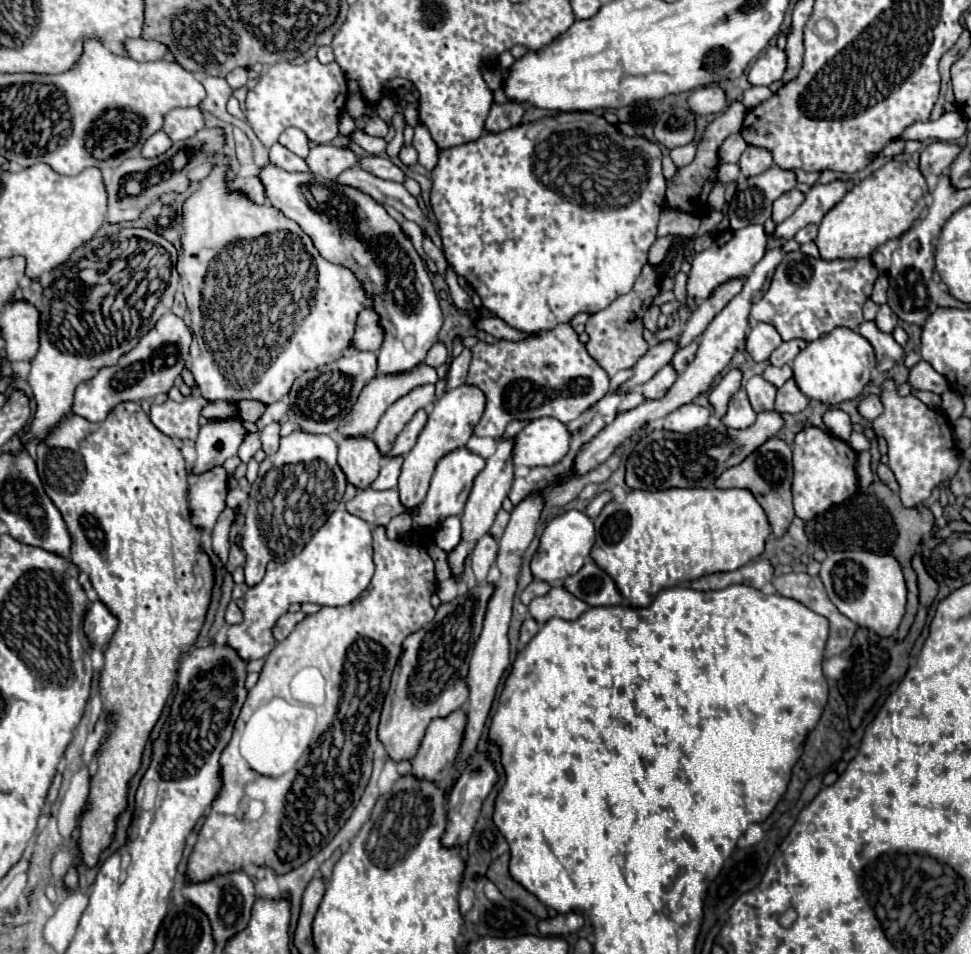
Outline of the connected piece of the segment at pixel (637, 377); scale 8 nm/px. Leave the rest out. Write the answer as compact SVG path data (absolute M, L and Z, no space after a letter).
M677 338L675 340L663 340L653 344L643 358L639 358L639 362L633 366L635 374L621 386L621 392L629 392L631 388L645 384L649 378L655 376L655 372L659 372L665 364L671 362L673 354L677 352Z

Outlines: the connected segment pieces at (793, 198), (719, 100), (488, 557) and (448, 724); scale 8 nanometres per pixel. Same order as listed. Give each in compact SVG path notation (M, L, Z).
M791 190L791 192L787 192L787 194L783 194L783 196L779 196L775 202L773 202L773 220L775 222L783 222L785 218L789 218L795 210L797 210L797 206L801 204L805 200L805 194L803 192L799 192L799 190Z
M705 86L705 88L697 88L693 90L693 94L689 96L689 108L697 114L719 114L729 106L725 90L719 86Z
M485 534L485 536L477 542L477 546L475 546L473 554L471 554L471 568L473 568L473 572L475 572L475 576L477 576L479 580L487 576L491 564L495 562L497 550L499 550L499 548L497 548L497 538L493 538L491 534Z
M459 708L447 718L437 718L429 724L421 748L411 760L411 774L417 780L427 780L437 786L447 782L463 740L463 722L463 708Z

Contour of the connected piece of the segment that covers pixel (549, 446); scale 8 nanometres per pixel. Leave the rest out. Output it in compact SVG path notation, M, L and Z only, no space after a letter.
M555 418L527 422L513 438L513 466L553 466L569 450L569 430Z

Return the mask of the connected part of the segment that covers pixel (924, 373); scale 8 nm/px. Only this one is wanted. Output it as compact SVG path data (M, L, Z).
M919 360L909 370L909 384L915 390L931 390L935 394L943 394L947 390L947 380L941 374L937 374L933 366L925 360Z

